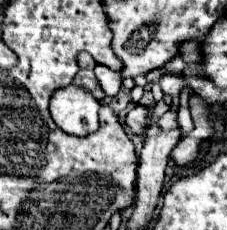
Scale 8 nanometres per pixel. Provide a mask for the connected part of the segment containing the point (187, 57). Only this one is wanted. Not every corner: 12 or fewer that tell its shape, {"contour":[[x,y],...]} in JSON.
{"contour":[[195,39],[178,45],[178,57],[184,63],[202,60],[199,43]]}

